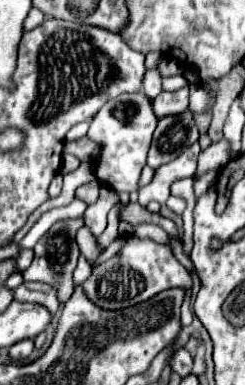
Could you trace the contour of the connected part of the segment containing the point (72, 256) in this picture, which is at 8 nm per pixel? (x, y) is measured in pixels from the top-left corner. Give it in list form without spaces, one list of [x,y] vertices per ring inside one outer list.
[[[83,217],[77,219],[63,219],[57,221],[49,233],[45,233],[39,243],[35,245],[35,259],[31,263],[29,269],[23,271],[23,279],[25,281],[43,281],[43,283],[51,283],[55,287],[59,287],[59,299],[63,299],[63,303],[71,297],[73,293],[73,283],[71,283],[71,275],[73,269],[77,267],[77,259],[79,259],[79,249],[75,245],[75,233],[83,227]]]

